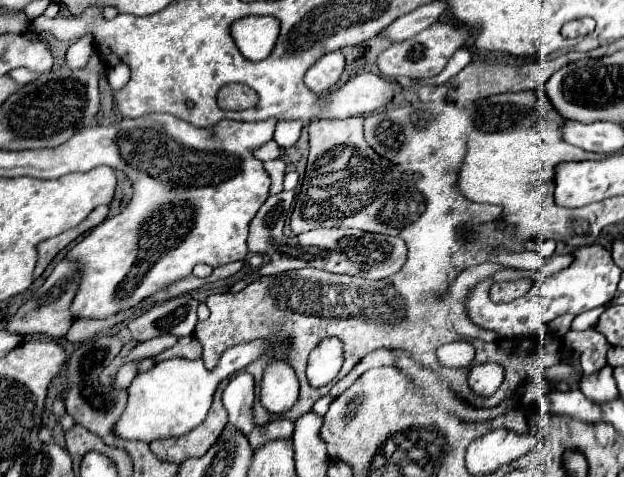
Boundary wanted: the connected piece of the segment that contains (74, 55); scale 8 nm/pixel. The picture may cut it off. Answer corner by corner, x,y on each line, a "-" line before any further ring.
85,36
85,38
79,38
79,40
67,50
67,58
65,58
67,64
63,64
63,66
65,66
65,68
71,68
71,70
75,70
75,68
85,68
93,52
95,52
95,48
93,48
93,38
87,38
87,36

